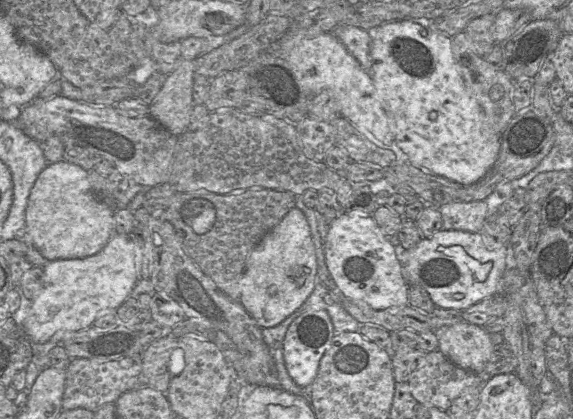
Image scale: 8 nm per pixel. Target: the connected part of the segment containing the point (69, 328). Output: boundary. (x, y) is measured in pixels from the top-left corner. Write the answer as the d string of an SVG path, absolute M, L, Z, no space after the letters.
M114 234L99 253L88 258L49 261L43 268L43 287L32 300L29 314L23 323L23 330L32 344L52 341L62 345L65 335L92 327L99 315L107 311L116 311L131 295L138 279L135 243L129 235Z

